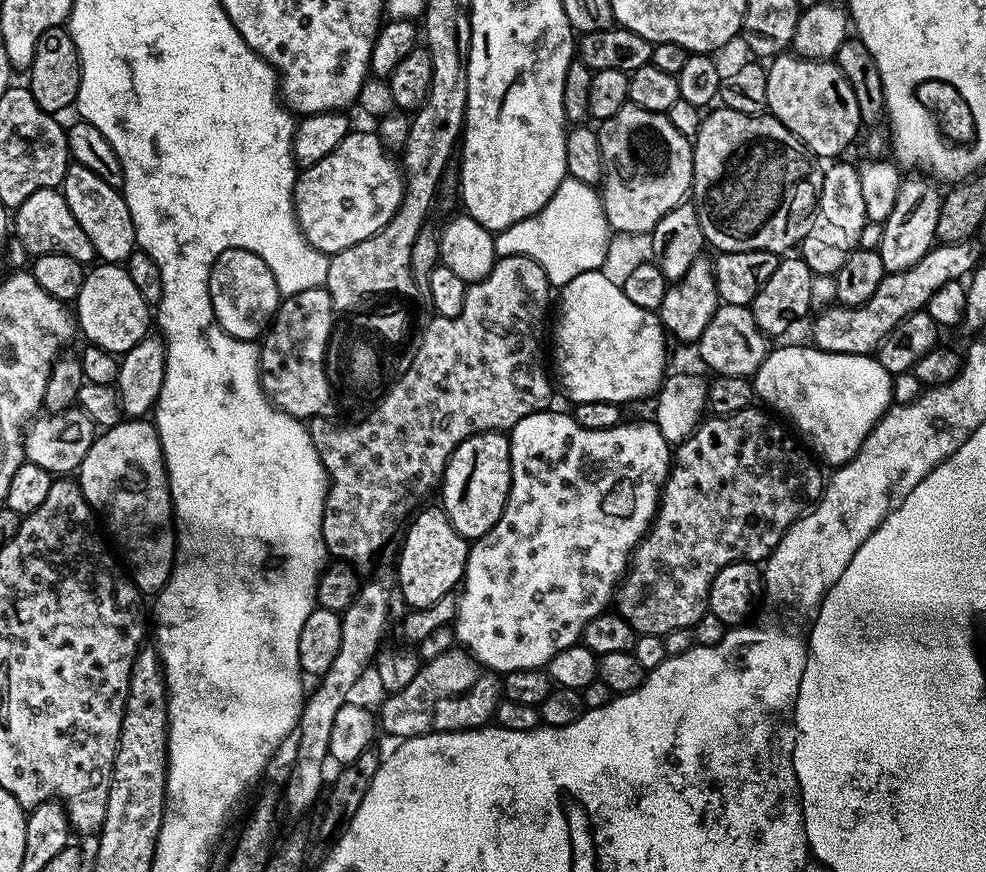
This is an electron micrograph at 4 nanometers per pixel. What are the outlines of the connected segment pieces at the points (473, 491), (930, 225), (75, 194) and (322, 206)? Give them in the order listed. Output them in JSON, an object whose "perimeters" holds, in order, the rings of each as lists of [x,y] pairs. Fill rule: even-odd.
{"perimeters":[[[[503,431],[475,432],[448,455],[448,461],[445,462],[443,473],[438,480],[439,507],[459,536],[475,542],[496,525],[504,512],[511,481],[508,436]]],[[[905,179],[896,189],[894,210],[890,210],[888,217],[882,221],[878,247],[885,273],[901,272],[914,266],[937,243],[936,227],[942,192],[935,188],[937,185],[931,179],[928,180]]],[[[69,163],[60,187],[66,198],[70,212],[74,214],[79,226],[90,238],[97,257],[105,263],[123,263],[132,251],[135,251],[136,235],[129,207],[126,206],[123,193],[108,182],[102,181],[98,174],[81,164]]],[[[352,130],[322,162],[297,175],[296,221],[310,246],[335,254],[378,234],[389,224],[404,197],[404,173],[392,156],[375,131]]]]}

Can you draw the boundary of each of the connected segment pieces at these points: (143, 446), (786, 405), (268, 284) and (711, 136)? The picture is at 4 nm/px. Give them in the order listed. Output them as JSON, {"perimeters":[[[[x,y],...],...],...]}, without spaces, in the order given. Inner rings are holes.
{"perimeters":[[[[124,418],[112,427],[105,427],[80,459],[78,487],[89,509],[104,515],[109,534],[132,567],[133,585],[141,593],[156,594],[168,580],[174,563],[176,537],[160,443],[155,427],[146,421]]],[[[792,344],[788,352],[773,351],[770,358],[765,359],[763,365],[754,373],[755,399],[761,400],[759,401],[761,405],[769,404],[769,406],[764,405],[769,409],[776,408],[775,415],[789,425],[792,423],[808,439],[807,447],[813,453],[814,451],[821,452],[826,463],[832,464],[831,466],[847,464],[859,452],[860,443],[872,431],[873,425],[893,403],[893,373],[883,368],[872,354],[867,356],[838,354],[837,352],[823,352],[821,348],[815,346],[807,347]]],[[[231,248],[214,257],[208,293],[222,330],[239,340],[251,341],[267,329],[282,299],[278,282],[274,282],[274,274],[270,274],[270,266],[266,266],[258,254],[250,254],[250,250],[241,248]]],[[[723,106],[713,107],[701,119],[698,134],[692,140],[690,196],[696,199],[694,213],[705,241],[720,252],[766,250],[784,254],[787,248],[795,249],[806,233],[808,219],[813,219],[817,211],[822,172],[815,163],[804,143],[770,114],[751,116]]]]}

